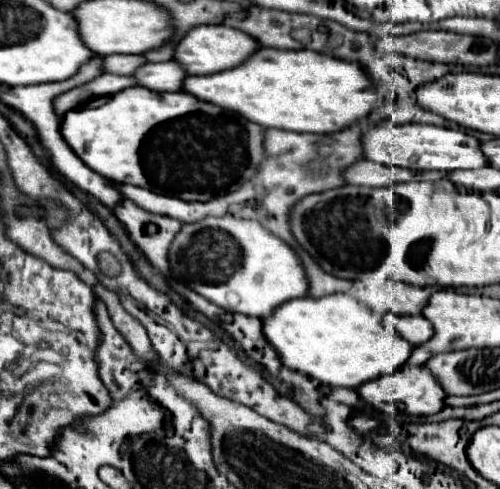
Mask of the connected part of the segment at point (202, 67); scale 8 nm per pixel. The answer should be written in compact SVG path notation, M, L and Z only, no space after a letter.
M198 25L198 27L192 27L176 43L174 61L178 61L188 75L210 75L210 73L240 65L256 49L258 49L258 43L252 37L246 37L246 33L238 33L238 29L230 29L226 25Z

